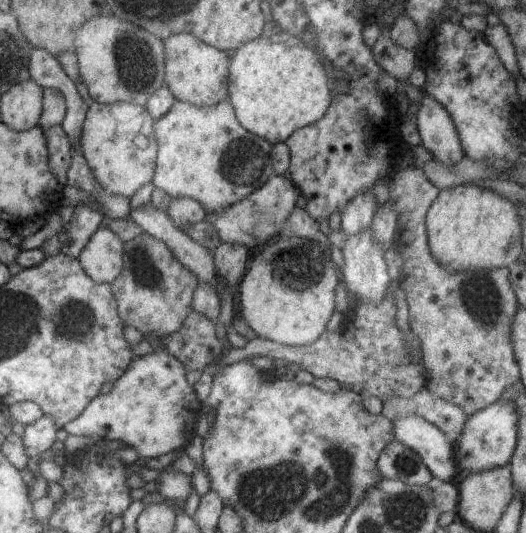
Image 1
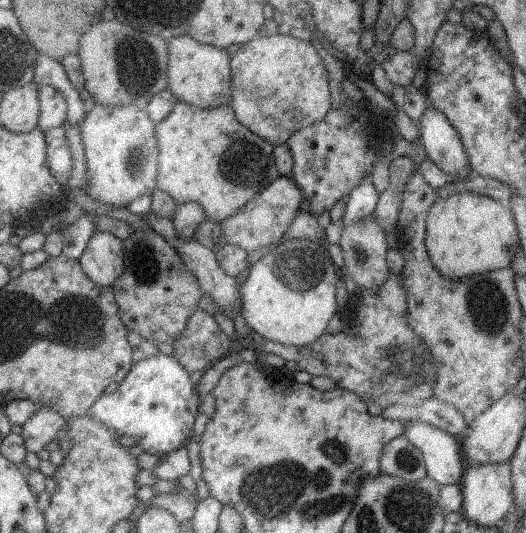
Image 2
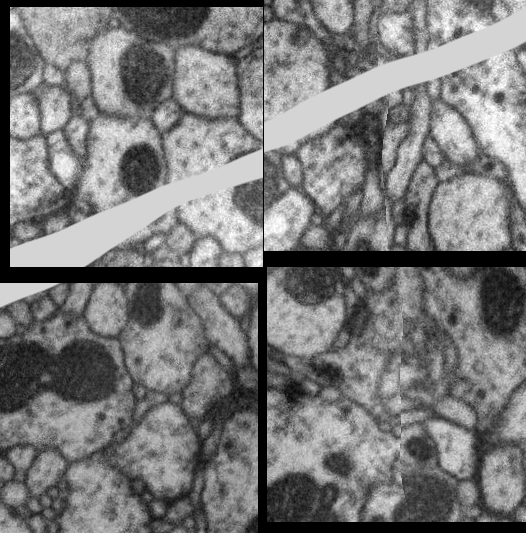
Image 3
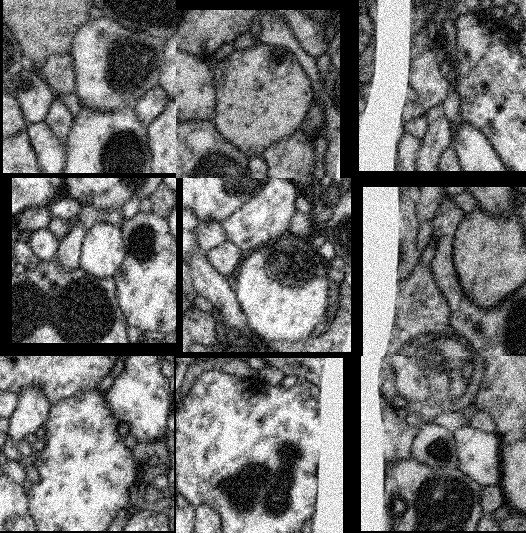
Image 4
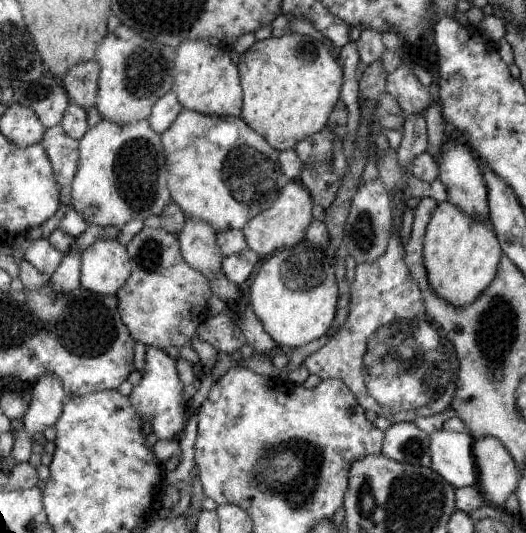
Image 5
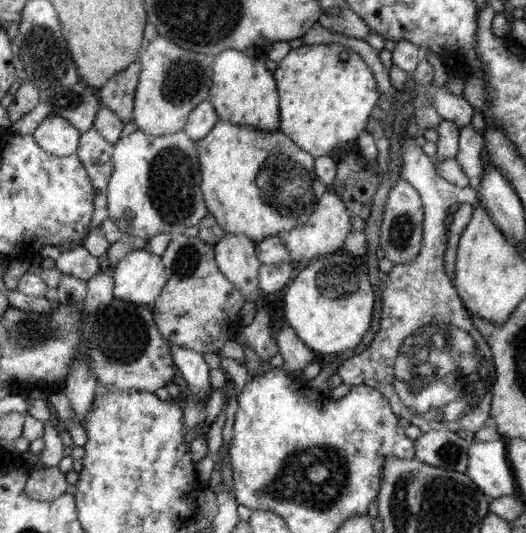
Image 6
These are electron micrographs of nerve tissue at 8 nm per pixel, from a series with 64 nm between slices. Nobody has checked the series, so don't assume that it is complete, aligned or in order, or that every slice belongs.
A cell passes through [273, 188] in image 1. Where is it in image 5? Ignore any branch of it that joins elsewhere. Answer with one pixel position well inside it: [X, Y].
[285, 223]

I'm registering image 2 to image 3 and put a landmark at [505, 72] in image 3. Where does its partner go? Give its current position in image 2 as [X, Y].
[500, 88]

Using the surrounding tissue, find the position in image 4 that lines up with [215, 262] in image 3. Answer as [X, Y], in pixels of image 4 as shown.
[187, 227]

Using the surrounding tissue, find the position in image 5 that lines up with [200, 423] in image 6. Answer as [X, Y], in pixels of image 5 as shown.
[167, 416]

